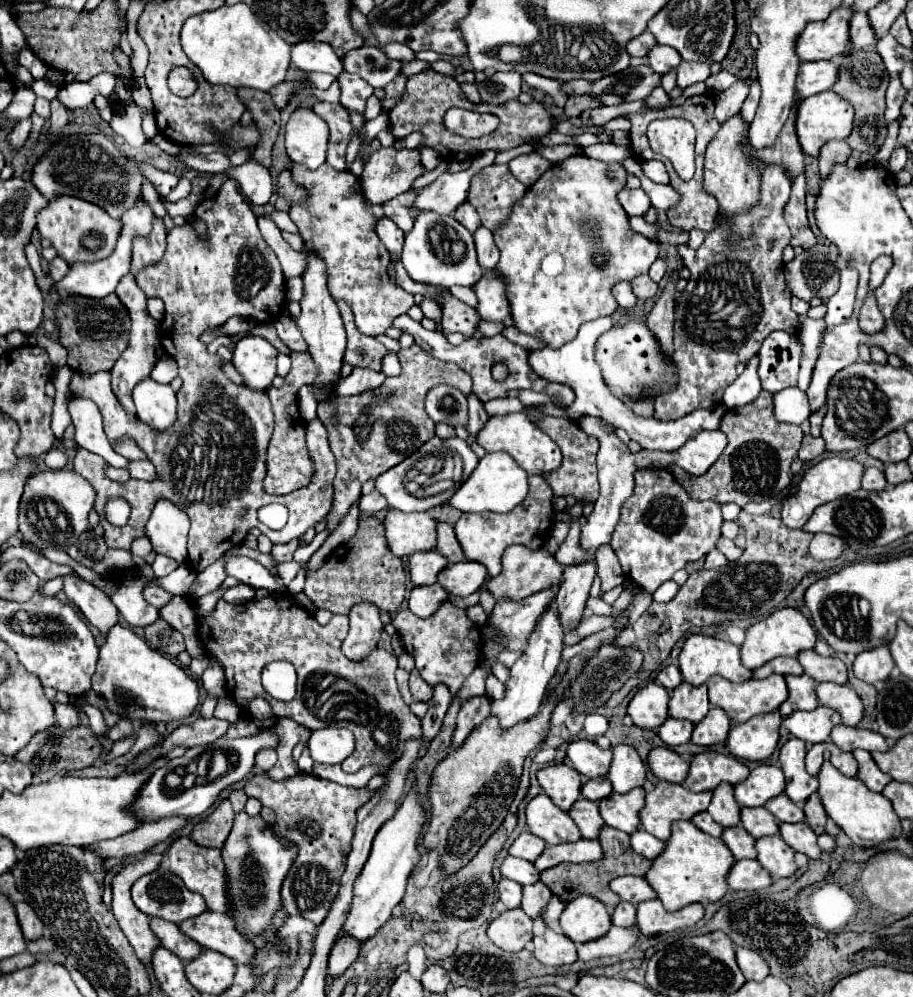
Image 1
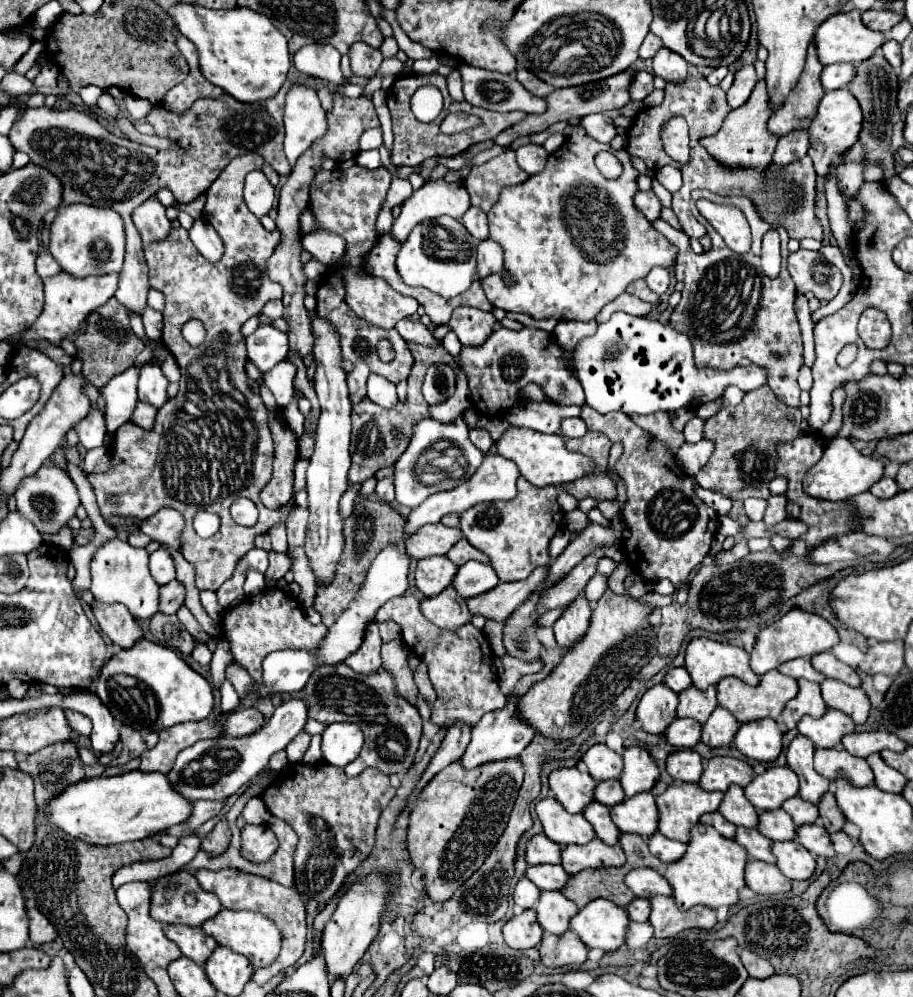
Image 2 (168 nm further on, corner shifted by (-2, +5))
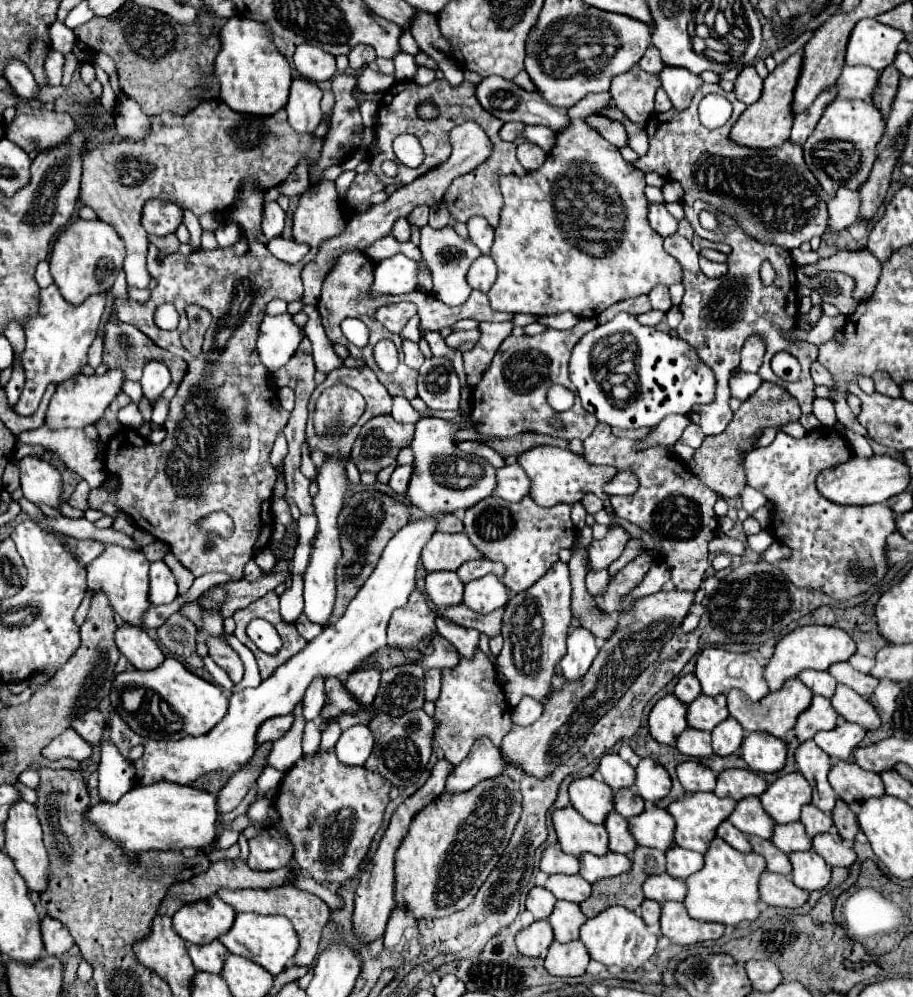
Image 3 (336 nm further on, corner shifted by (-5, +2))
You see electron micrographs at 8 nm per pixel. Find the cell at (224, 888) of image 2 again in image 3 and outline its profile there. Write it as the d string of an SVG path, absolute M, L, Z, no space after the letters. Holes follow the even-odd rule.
M280 886L280 888L272 888L272 890L220 890L218 896L230 904L236 912L256 912L256 914L280 914L280 916L286 916L292 924L294 924L294 930L298 932L300 936L300 948L298 948L298 954L294 956L294 964L298 966L310 966L314 960L316 960L316 954L318 954L318 944L320 944L320 938L322 938L322 928L326 926L328 918L330 918L330 908L326 906L324 900L320 900L318 896L310 894L310 892L304 892L304 890L298 890L298 888L290 888L290 886Z

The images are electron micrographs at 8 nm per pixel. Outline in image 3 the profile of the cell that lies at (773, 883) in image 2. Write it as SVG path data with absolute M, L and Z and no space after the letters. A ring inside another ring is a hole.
M764 872L760 878L760 900L778 908L800 908L808 902L808 892L796 888L788 876Z

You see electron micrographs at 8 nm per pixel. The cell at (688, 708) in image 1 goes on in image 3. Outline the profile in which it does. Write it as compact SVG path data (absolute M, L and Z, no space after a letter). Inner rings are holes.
M700 694L688 706L688 724L696 730L714 730L720 722L728 718L724 696L704 696Z

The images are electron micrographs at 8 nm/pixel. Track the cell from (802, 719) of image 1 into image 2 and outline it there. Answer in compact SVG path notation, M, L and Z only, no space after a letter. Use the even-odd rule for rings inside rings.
M827 709L827 713L819 719L815 717L803 717L797 723L797 729L801 735L809 737L817 747L835 747L837 743L841 743L841 737L845 733L851 733L855 729L853 719L849 719L845 713L841 713L839 709Z

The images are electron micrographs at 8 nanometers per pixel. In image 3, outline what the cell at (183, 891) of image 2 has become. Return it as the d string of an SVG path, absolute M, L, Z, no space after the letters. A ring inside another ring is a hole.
M218 896L186 904L174 914L172 928L190 944L210 944L224 936L234 924L236 912Z

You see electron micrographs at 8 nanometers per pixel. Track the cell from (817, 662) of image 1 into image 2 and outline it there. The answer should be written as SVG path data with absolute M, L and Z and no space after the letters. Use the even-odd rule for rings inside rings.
M829 651L813 655L813 657L811 657L811 665L813 665L819 673L823 673L825 677L829 677L829 679L839 679L839 681L843 681L843 683L847 683L847 685L853 685L853 687L859 685L859 675L857 675L857 671L851 669L849 665L841 663L839 659L835 659Z

